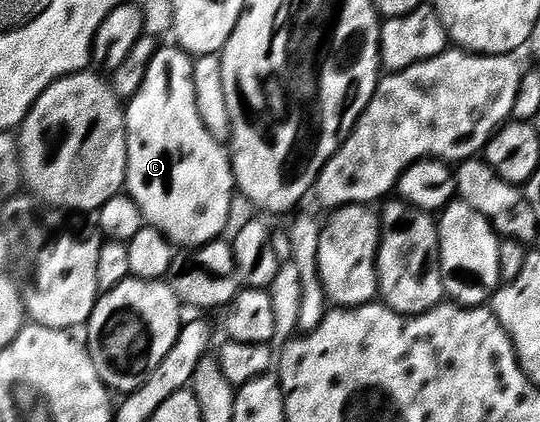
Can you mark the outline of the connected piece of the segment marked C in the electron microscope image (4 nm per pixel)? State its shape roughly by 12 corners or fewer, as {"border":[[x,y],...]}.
{"border":[[160,45],[125,106],[126,193],[179,248],[224,237],[228,151],[192,55]]}

